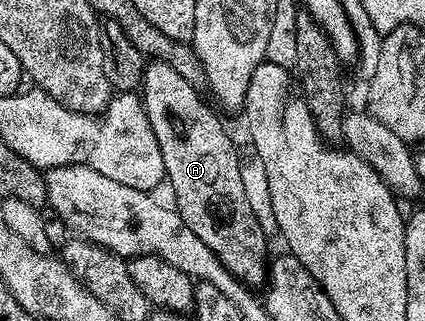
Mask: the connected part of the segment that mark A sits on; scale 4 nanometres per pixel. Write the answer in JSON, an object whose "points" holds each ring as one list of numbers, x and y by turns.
{"points":[[161,60,146,63,139,95,145,105,147,122,151,122,151,130,155,130,155,142,159,142,159,150,163,154,165,180,173,187,172,203,177,213,183,218,183,222,187,222,187,226,191,226,191,231,202,240,203,246,211,246,219,262,227,266,233,277,253,290,260,289,266,283,271,263,269,244,265,241,268,240,267,233,263,226,259,226,255,210,251,210,251,202,247,202,243,177,239,174,239,148,233,145,224,122,201,101,202,93,193,88,187,78,171,70,171,66]]}

